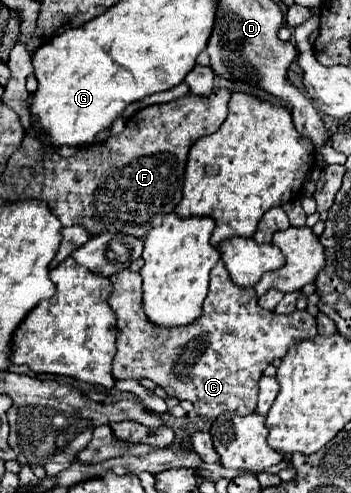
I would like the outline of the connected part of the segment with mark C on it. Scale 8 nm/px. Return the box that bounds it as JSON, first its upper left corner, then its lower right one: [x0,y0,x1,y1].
[109,261,317,419]

